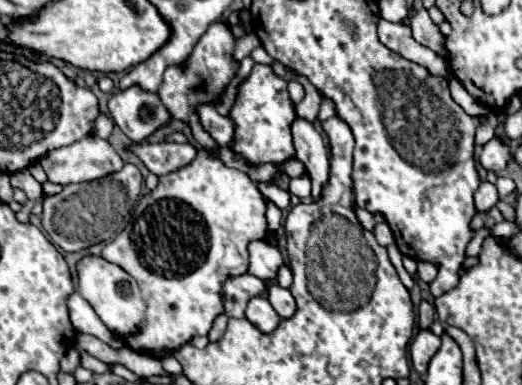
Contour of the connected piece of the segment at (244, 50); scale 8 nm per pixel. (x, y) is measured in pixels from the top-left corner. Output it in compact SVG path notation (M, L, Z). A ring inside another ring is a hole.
M232 26L232 32L236 36L236 48L234 48L232 58L236 62L240 62L242 58L246 58L256 46L260 46L260 40L254 36L254 32L252 34L244 34L240 26Z

